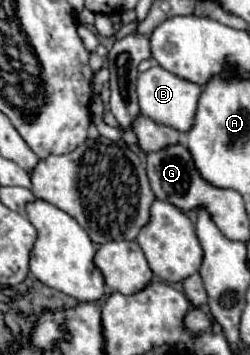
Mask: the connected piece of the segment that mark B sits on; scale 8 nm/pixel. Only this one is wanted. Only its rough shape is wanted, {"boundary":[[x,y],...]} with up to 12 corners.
{"boundary":[[161,66],[137,78],[145,118],[187,132],[201,86]]}

